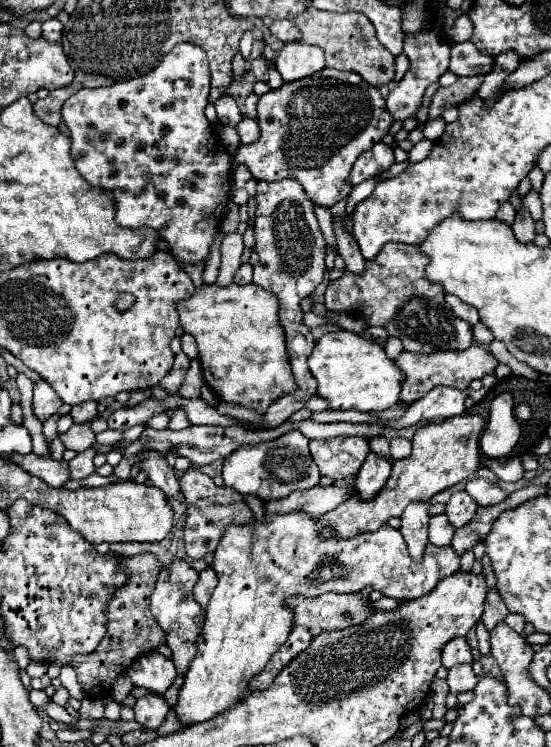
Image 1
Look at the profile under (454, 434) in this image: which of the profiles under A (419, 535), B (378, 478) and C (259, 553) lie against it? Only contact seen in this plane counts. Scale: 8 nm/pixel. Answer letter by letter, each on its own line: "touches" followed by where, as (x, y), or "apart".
A: touches (410, 503)
B: touches (378, 491)
C: touches (344, 538)

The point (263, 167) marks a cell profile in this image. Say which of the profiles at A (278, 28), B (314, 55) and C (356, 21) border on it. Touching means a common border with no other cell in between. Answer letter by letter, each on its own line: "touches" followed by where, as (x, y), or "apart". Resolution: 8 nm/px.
A: apart
B: touches (307, 76)
C: touches (354, 72)

